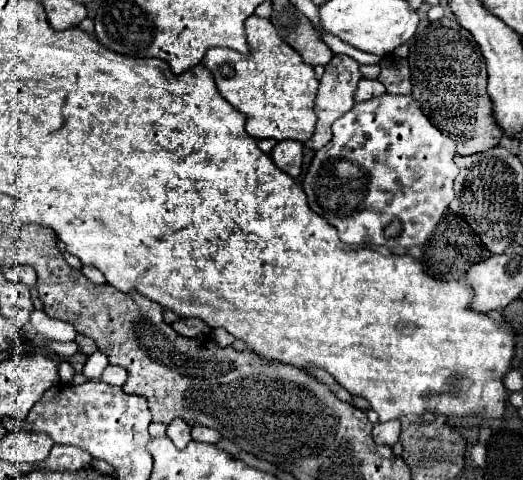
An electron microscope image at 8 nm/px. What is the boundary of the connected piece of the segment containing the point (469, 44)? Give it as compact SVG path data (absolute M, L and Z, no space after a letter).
M449 18L431 22L425 32L409 42L407 60L411 68L413 98L419 102L431 124L457 142L457 154L471 156L499 144L503 130L493 116L493 102L485 88L485 58L469 30Z

